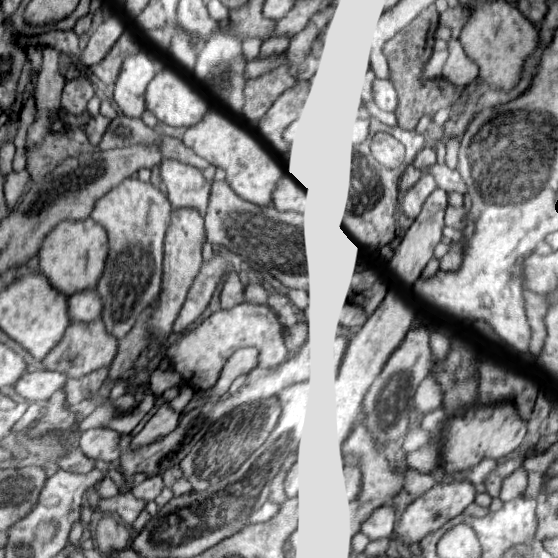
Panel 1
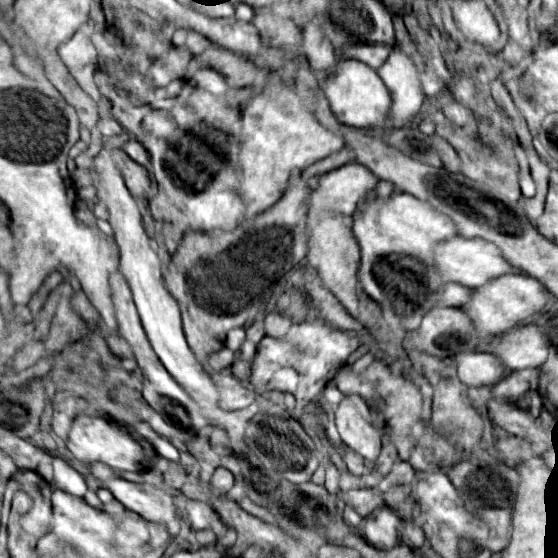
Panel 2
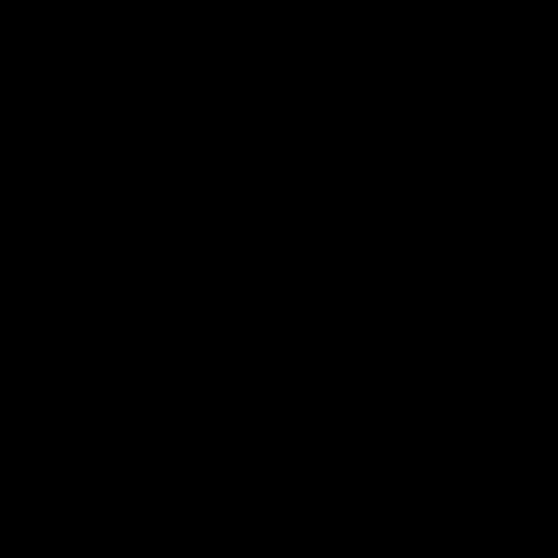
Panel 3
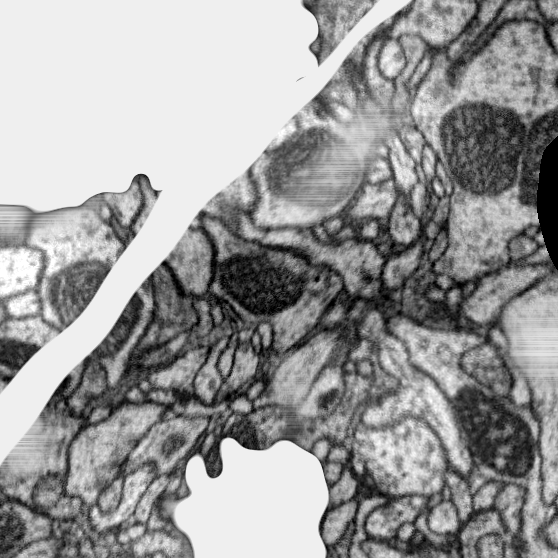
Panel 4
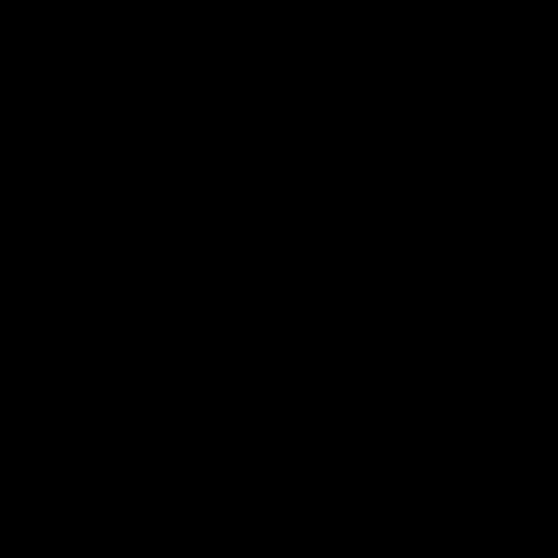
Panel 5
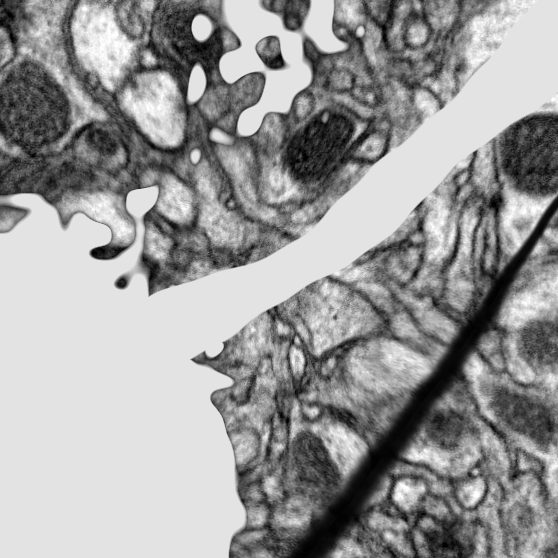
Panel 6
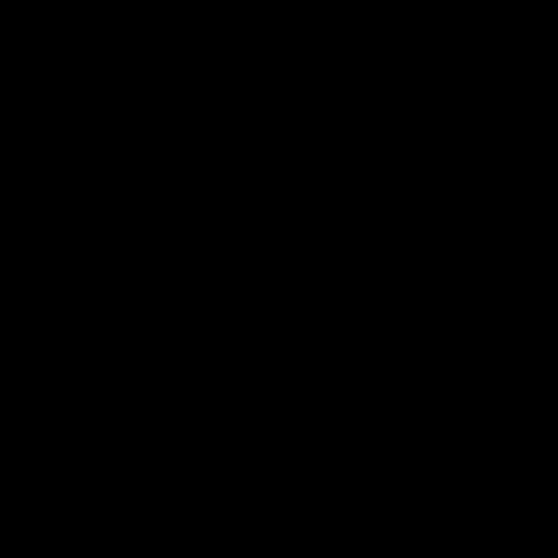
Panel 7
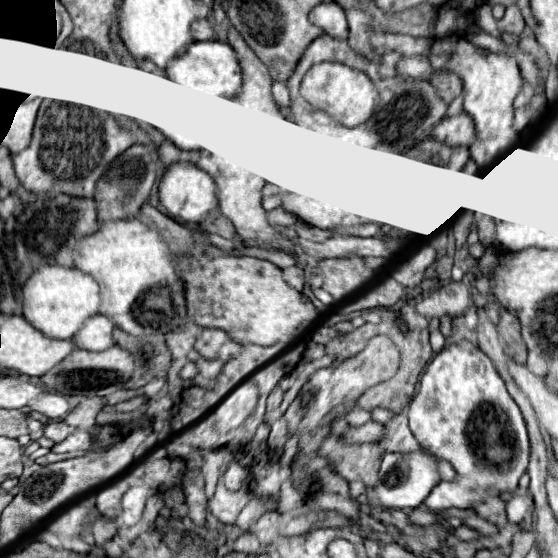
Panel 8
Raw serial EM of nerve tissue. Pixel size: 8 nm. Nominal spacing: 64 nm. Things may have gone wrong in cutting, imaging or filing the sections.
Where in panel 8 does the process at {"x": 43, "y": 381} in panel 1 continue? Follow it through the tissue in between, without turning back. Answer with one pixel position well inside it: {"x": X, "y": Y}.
{"x": 51, "y": 405}

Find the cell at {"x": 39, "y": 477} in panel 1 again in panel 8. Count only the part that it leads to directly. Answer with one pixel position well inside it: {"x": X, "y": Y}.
{"x": 61, "y": 484}

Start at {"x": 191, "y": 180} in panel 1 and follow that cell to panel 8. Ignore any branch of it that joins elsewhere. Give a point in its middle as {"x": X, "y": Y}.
{"x": 186, "y": 192}

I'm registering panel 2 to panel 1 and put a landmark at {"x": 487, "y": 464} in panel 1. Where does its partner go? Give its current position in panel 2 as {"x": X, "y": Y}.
{"x": 98, "y": 465}

